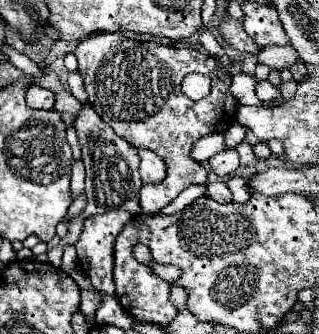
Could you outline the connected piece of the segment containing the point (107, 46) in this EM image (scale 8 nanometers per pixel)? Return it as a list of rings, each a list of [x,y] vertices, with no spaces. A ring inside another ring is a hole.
[[[114,32],[96,34],[96,36],[82,40],[78,44],[78,48],[74,50],[74,56],[78,58],[78,64],[80,64],[78,70],[84,78],[88,102],[98,112],[98,116],[106,124],[110,124],[114,128],[114,132],[118,136],[122,136],[126,142],[130,142],[132,146],[148,148],[148,150],[156,152],[166,162],[166,180],[162,180],[162,184],[142,184],[142,188],[140,188],[140,212],[142,214],[158,214],[186,186],[206,184],[206,168],[190,156],[190,150],[200,138],[204,138],[212,132],[224,132],[226,120],[228,120],[228,128],[230,128],[236,122],[234,116],[236,116],[236,108],[238,108],[238,100],[230,92],[232,76],[222,72],[220,62],[214,56],[202,54],[196,48],[164,46],[156,40],[138,42],[138,40],[132,40],[124,34],[114,34]],[[190,72],[212,76],[212,92],[206,98],[202,98],[200,102],[192,102],[180,90],[182,78]]]

